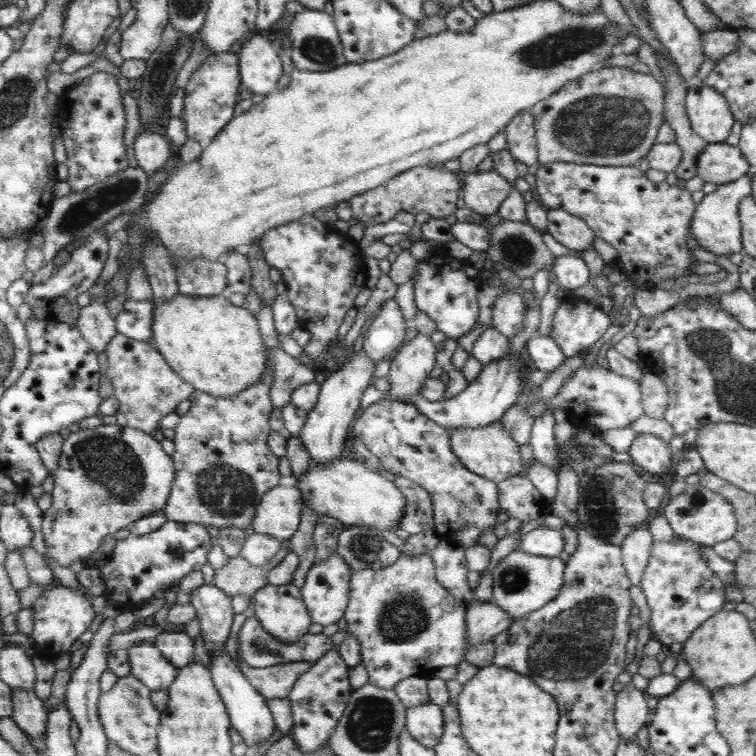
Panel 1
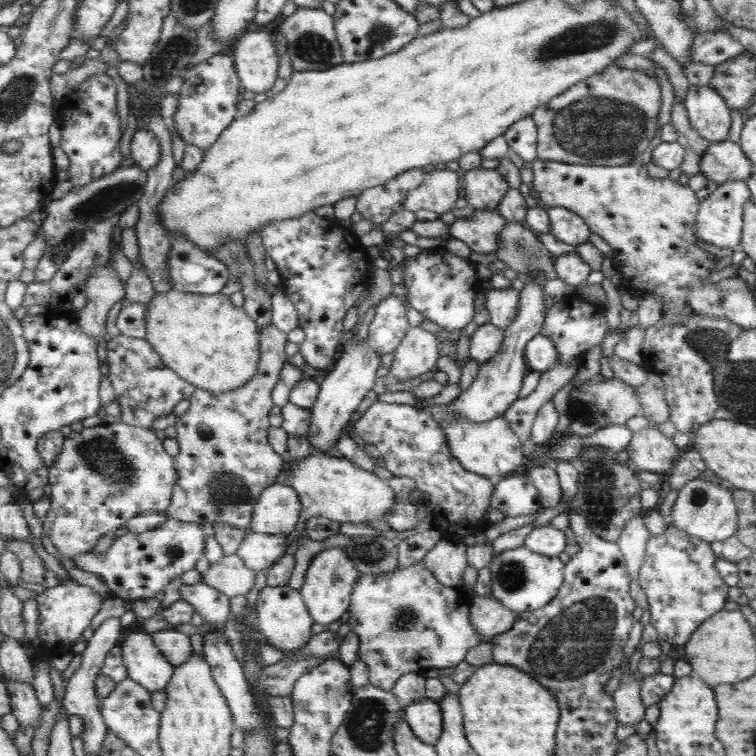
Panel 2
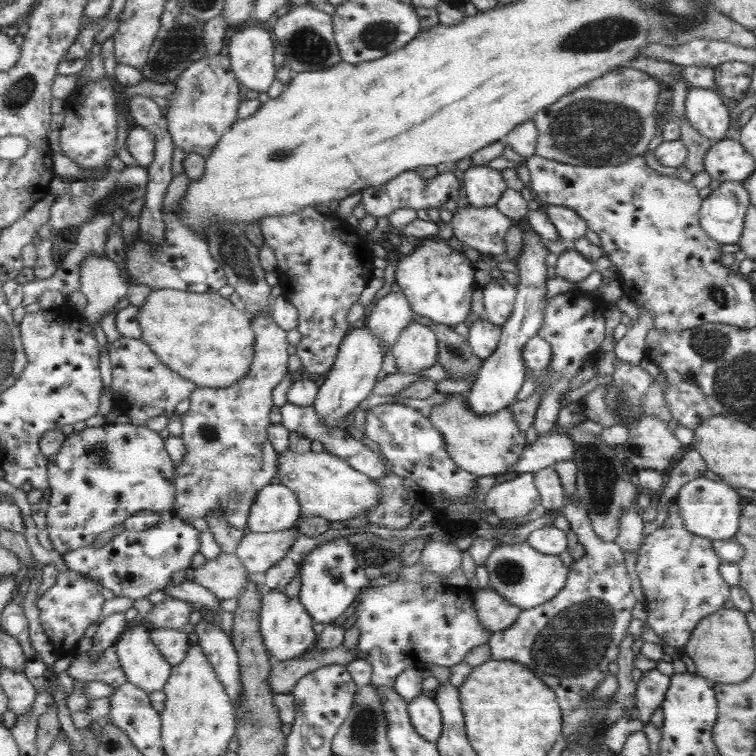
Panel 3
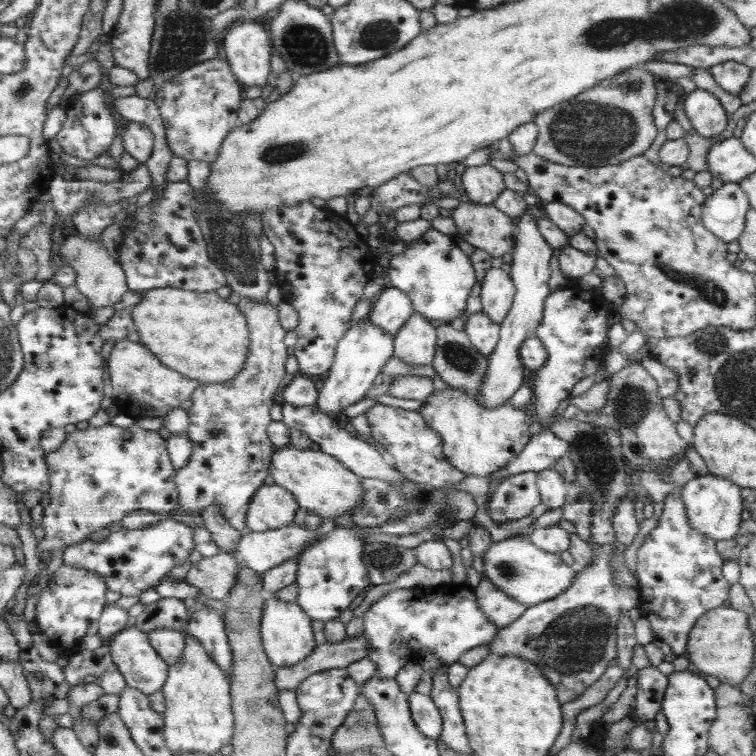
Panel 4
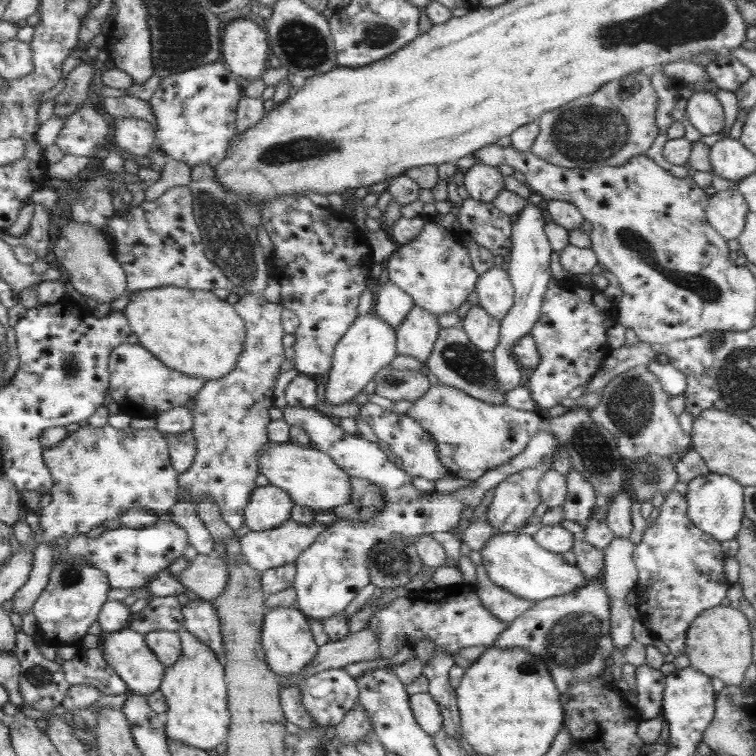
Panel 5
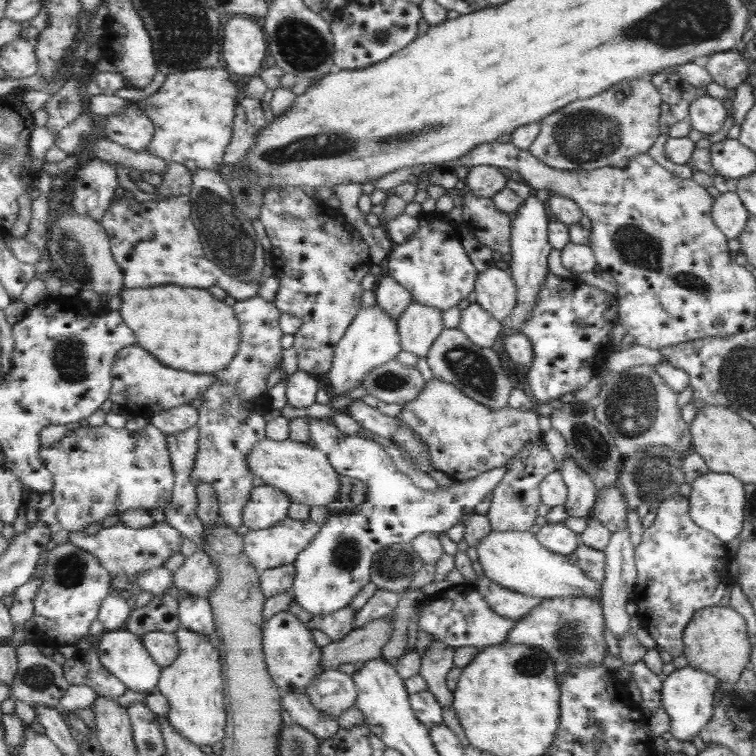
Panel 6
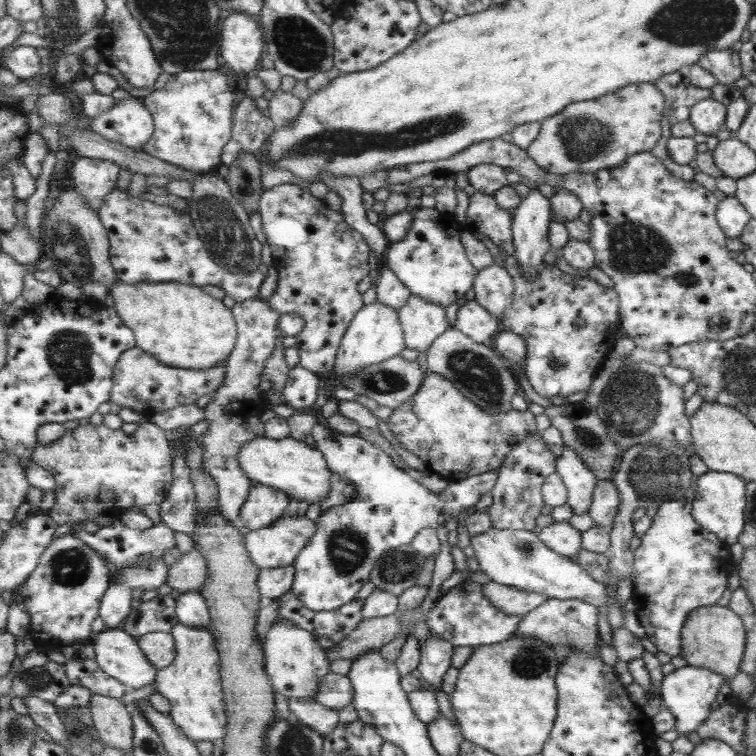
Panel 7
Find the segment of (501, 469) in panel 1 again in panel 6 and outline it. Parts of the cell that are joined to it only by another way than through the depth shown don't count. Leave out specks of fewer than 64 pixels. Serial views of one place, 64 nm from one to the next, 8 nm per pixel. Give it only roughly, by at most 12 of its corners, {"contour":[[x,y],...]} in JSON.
{"contour":[[436,377],[397,417],[456,481],[503,467],[541,434]]}

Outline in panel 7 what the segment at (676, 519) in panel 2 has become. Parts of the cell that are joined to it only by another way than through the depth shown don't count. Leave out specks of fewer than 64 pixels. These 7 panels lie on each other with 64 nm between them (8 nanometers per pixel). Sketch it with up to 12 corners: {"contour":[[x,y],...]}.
{"contour":[[697,477],[691,516],[726,545],[744,524],[745,480]]}

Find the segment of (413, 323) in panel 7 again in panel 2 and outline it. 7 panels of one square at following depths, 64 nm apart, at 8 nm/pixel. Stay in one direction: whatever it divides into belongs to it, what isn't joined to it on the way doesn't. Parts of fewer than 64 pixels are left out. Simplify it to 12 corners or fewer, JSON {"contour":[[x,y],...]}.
{"contour":[[411,327],[389,372],[409,382],[435,369],[434,334]]}

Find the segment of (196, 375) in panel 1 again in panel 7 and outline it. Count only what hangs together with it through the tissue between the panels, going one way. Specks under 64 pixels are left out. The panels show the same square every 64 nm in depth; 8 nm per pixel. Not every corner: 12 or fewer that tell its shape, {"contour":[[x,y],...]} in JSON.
{"contour":[[174,282],[108,289],[136,346],[215,368],[237,344],[232,308]]}

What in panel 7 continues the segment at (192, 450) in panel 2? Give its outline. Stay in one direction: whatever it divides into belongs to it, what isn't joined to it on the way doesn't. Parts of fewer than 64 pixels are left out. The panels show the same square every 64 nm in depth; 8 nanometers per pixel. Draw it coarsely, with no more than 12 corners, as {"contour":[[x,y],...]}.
{"contour":[[232,306],[228,378],[204,407],[203,470],[238,526],[253,488],[241,448],[266,436],[261,376],[280,312]]}

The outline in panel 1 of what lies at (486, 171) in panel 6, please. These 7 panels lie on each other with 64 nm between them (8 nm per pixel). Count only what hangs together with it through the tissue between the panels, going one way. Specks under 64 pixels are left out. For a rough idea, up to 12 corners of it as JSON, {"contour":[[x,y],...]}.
{"contour":[[494,171],[465,174],[461,200],[482,217],[495,215],[513,190]]}

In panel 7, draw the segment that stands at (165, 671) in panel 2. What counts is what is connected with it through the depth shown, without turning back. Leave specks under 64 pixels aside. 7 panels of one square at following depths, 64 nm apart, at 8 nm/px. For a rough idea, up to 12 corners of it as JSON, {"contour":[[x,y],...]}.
{"contour":[[95,635],[97,663],[128,688],[156,685],[159,670],[139,638]]}

